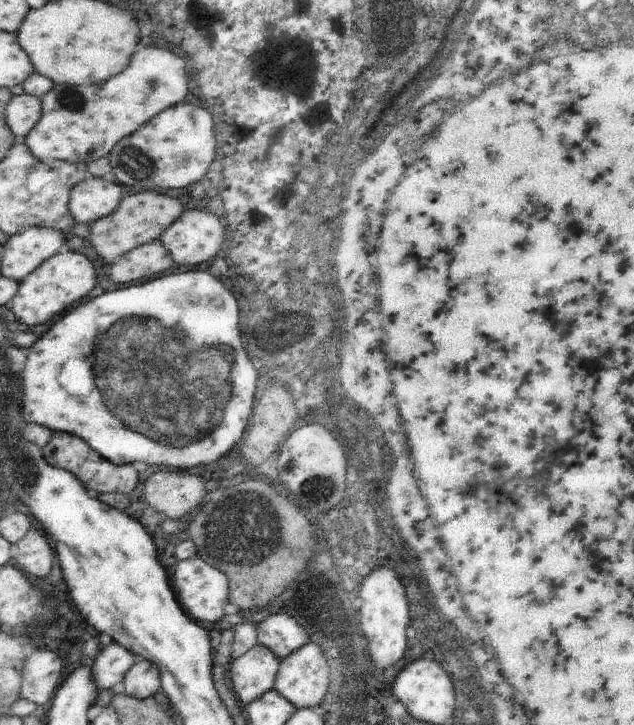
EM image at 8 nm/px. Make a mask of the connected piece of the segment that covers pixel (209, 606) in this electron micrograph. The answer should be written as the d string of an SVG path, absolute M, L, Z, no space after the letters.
M200 555L178 561L174 570L174 592L181 606L193 620L212 622L215 626L224 616L229 603L229 578L220 569L208 564Z

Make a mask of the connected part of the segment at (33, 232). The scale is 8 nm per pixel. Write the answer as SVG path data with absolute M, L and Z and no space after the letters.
M32 227L3 244L1 275L20 282L59 252L66 234L50 227Z

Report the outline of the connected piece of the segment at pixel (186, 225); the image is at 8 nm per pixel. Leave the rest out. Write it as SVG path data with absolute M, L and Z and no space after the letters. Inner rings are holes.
M187 209L174 224L171 224L159 238L170 251L176 266L198 266L212 260L224 244L225 228L214 212L202 209Z

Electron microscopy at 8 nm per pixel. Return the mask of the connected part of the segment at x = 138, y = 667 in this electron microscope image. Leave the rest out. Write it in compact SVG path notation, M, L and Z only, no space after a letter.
M137 658L124 675L118 690L129 697L144 699L153 697L160 690L160 671L146 658Z

